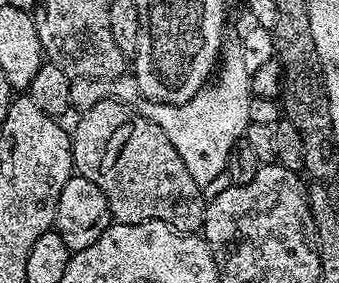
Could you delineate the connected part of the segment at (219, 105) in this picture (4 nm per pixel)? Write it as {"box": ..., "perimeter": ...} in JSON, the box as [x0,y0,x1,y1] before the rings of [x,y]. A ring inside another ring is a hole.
{"box":[136,46,251,186],"perimeter":[[[230,46],[225,49],[212,82],[203,86],[188,102],[156,104],[142,98],[136,107],[142,115],[156,122],[164,134],[168,134],[172,146],[176,146],[176,154],[184,158],[188,174],[192,174],[199,186],[207,186],[225,173],[228,154],[232,154],[234,147],[245,137],[246,128],[250,125],[248,106],[251,99],[250,75],[248,70],[244,70],[237,47]]]}

